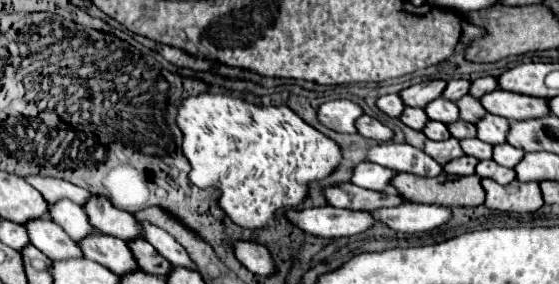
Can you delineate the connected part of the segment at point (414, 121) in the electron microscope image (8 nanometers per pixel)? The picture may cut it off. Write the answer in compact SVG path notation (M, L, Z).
M405 107L405 111L401 113L399 119L401 119L405 125L413 127L413 129L423 129L425 123L429 121L425 109L419 109L419 107Z

